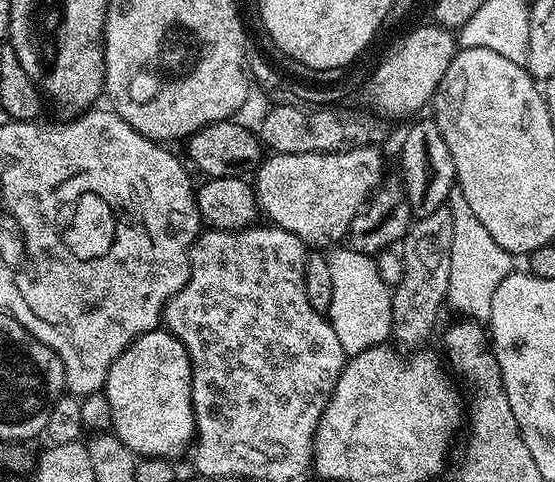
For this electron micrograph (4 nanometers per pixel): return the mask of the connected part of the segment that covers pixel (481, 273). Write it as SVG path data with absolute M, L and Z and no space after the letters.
M452 188L449 191L448 204L453 210L455 223L455 239L453 240L453 279L451 282L451 305L461 309L460 316L482 323L488 322L491 315L491 299L495 299L495 287L499 287L508 273L514 272L514 254L501 249L487 227L475 219L475 211L467 207L467 199L463 199L463 191Z

